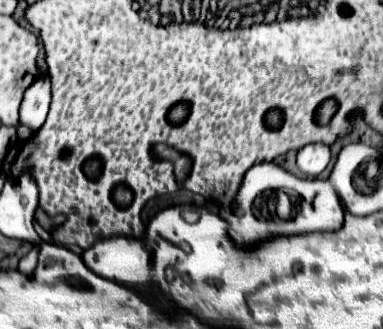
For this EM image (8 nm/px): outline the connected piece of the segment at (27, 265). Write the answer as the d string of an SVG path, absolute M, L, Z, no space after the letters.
M32 248L22 260L20 260L20 264L18 264L18 270L22 272L22 274L32 274L34 272L34 264L36 264L36 260L38 260L38 250L36 248Z

